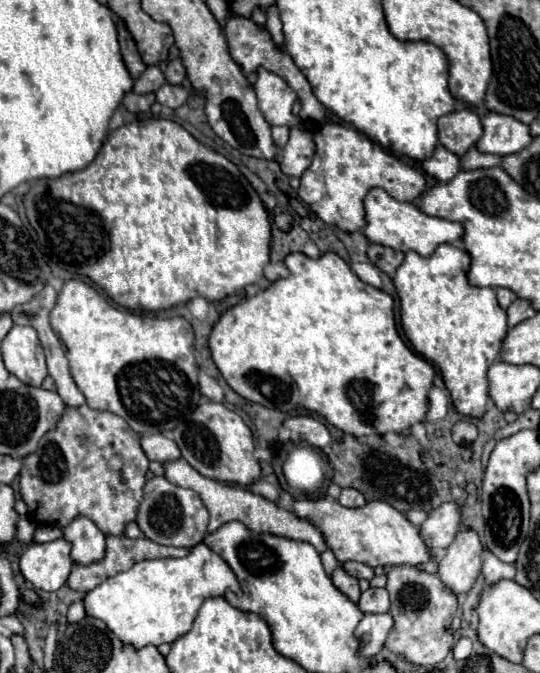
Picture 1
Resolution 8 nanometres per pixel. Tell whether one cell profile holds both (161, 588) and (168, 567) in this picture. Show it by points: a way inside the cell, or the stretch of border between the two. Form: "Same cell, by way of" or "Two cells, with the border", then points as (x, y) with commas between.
Same cell, by way of (181, 572)

